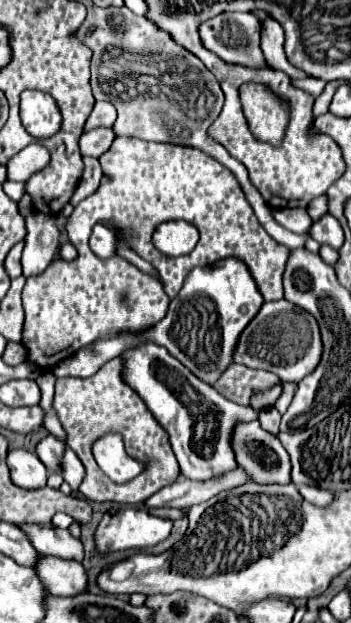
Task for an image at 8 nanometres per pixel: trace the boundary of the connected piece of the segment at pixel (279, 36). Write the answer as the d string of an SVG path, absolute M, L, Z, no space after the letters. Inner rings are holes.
M266 19L262 23L262 51L264 51L268 65L272 65L280 71L284 69L290 77L298 77L298 79L310 77L306 71L298 69L296 65L292 65L288 61L288 57L284 53L284 29L274 19Z

